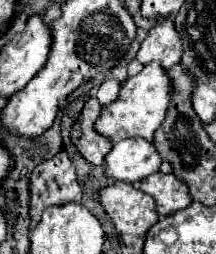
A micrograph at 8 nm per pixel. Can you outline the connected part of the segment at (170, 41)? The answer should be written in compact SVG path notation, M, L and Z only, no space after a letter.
M165 20L149 30L147 38L141 42L135 60L139 60L141 64L157 60L165 70L169 70L173 64L179 64L181 50L181 38L173 28L173 20Z

